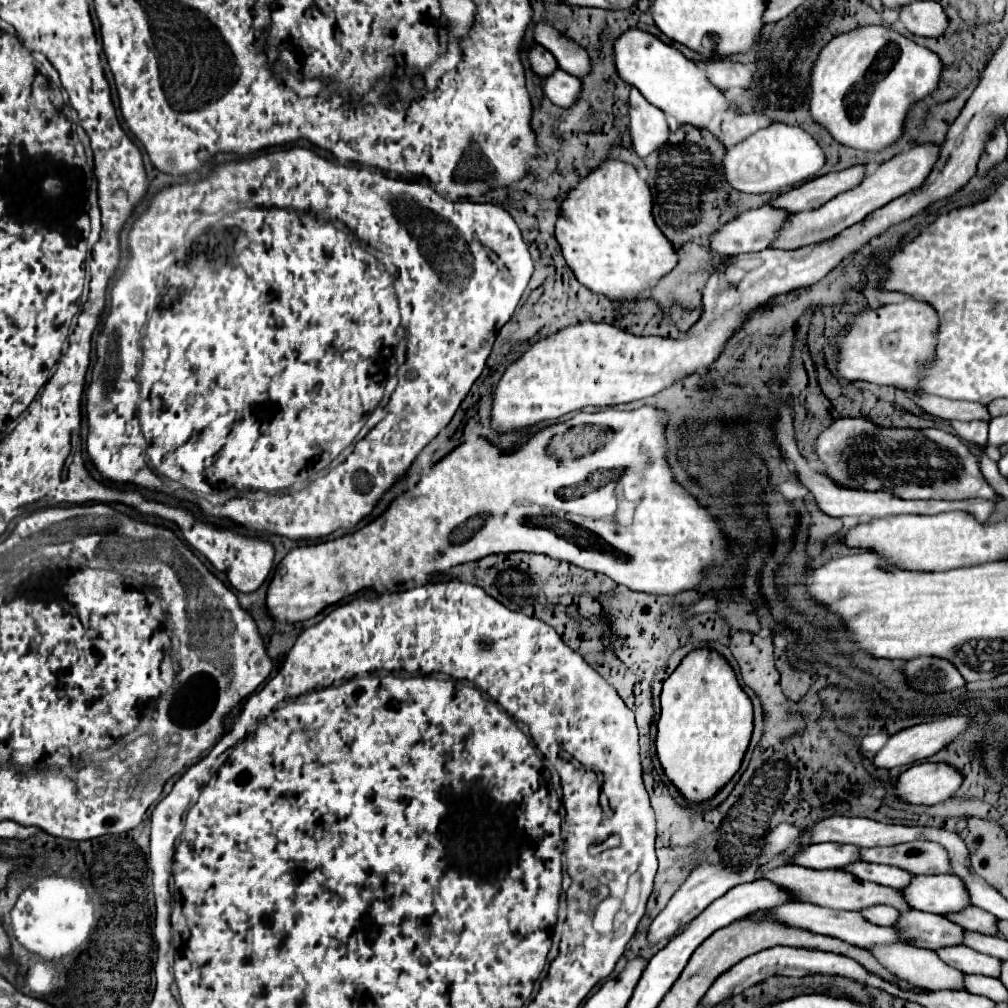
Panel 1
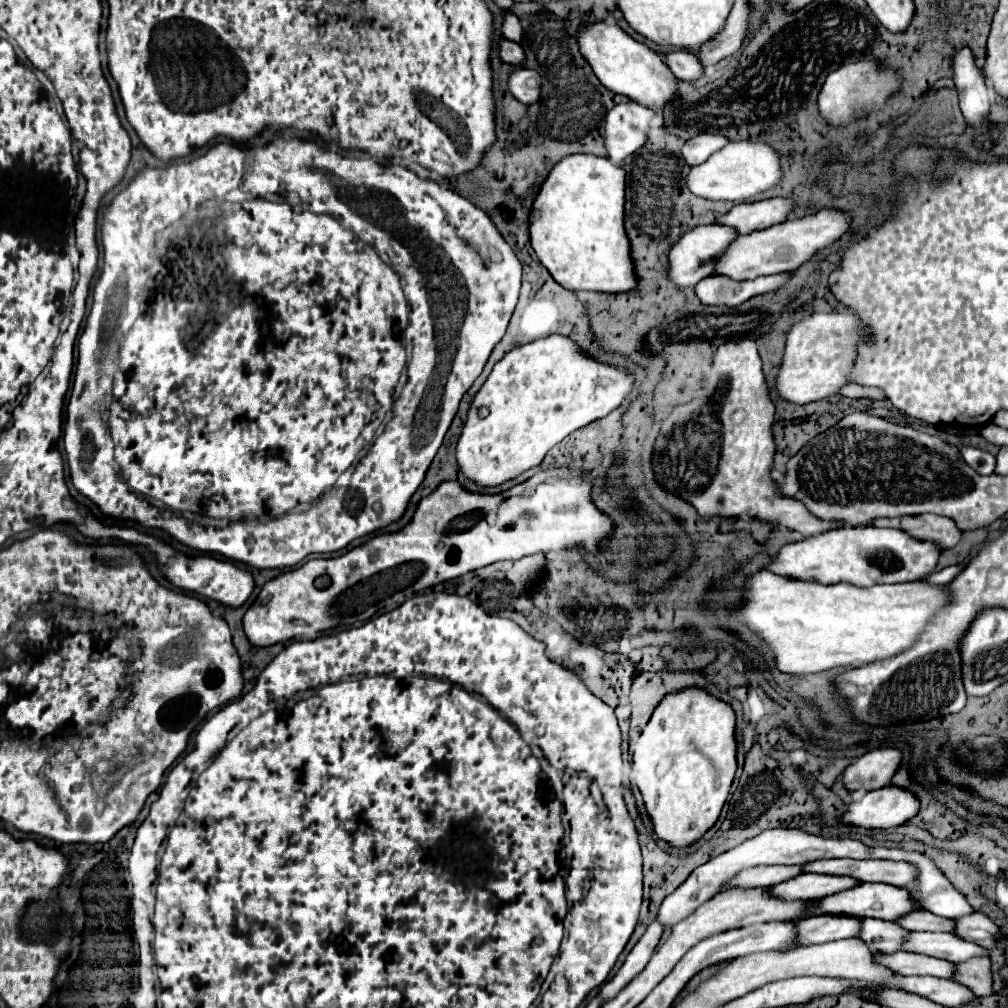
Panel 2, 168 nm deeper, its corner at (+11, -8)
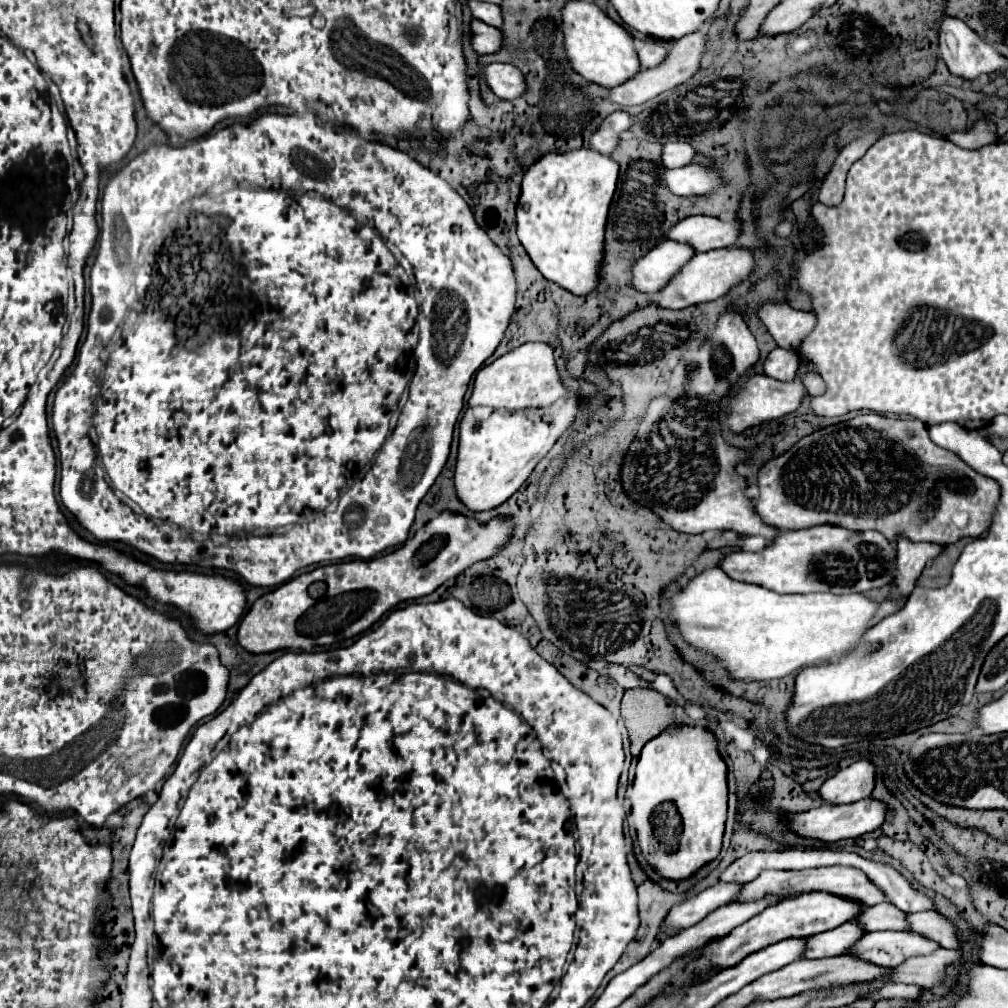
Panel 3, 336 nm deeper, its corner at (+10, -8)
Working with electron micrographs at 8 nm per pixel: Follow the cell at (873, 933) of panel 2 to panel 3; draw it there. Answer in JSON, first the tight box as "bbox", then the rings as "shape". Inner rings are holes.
{"bbox":[802,922,864,960],"shape":[[[854,922],[842,924],[830,932],[810,936],[802,958],[812,960],[812,958],[826,958],[826,956],[840,956],[850,944],[854,944],[862,936],[864,936],[864,932]]]}

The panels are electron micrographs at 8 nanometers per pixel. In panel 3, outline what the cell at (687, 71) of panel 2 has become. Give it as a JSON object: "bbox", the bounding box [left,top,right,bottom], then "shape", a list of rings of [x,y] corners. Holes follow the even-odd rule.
{"bbox":[636,40,666,68],"shape":[[[644,40],[636,42],[636,52],[642,68],[658,66],[666,58],[666,48],[658,40]]]}

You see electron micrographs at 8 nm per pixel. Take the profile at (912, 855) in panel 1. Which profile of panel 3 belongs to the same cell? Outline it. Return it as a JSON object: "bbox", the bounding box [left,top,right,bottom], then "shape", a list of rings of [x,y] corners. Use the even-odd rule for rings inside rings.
{"bbox":[738,866,884,908],"shape":[[[832,866],[832,868],[812,868],[812,870],[766,870],[762,872],[754,882],[742,886],[742,892],[738,892],[738,900],[760,900],[768,894],[780,894],[780,896],[798,896],[806,892],[828,892],[834,896],[846,896],[846,900],[858,900],[864,908],[870,908],[874,904],[880,904],[884,894],[874,888],[874,884],[864,876],[864,872],[858,872],[856,868],[844,868],[844,866]]]}

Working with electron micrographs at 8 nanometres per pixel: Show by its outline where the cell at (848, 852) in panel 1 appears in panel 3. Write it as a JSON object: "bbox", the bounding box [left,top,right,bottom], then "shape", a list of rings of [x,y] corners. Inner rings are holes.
{"bbox":[662,882,742,930],"shape":[[[718,882],[716,886],[696,894],[694,898],[682,902],[682,904],[676,904],[670,914],[666,916],[664,924],[662,924],[662,930],[668,930],[668,928],[690,928],[694,926],[698,920],[706,918],[710,912],[714,912],[714,908],[720,908],[722,904],[728,904],[740,890],[742,886],[740,884],[726,884],[726,882]]]}

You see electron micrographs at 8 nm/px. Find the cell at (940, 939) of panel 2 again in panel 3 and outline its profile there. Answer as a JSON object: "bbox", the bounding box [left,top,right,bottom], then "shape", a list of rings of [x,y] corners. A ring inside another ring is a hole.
{"bbox":[844,930,938,966],"shape":[[[886,930],[886,932],[868,932],[858,940],[858,944],[852,944],[844,954],[854,956],[858,960],[866,960],[870,964],[880,966],[898,966],[910,956],[916,954],[930,954],[936,950],[938,944],[912,932],[898,932],[898,930]]]}

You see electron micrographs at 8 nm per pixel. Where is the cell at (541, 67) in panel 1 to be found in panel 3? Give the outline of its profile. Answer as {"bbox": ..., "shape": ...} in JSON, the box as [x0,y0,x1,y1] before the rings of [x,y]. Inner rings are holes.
{"bbox":[470,20,502,54],"shape":[[[472,20],[470,30],[472,30],[472,48],[478,54],[494,54],[500,50],[502,34],[498,28],[482,24],[480,20]]]}

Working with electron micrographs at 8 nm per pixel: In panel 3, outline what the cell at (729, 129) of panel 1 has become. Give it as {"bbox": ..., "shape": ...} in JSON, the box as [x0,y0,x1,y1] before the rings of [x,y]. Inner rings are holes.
{"bbox":[662,142,696,168],"shape":[[[666,142],[662,148],[662,166],[664,168],[680,168],[692,162],[696,156],[694,148],[686,142]]]}

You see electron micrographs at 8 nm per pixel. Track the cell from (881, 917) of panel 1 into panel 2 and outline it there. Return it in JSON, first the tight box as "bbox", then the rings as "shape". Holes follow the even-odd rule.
{"bbox":[799,916,861,944],"shape":[[[813,916],[799,922],[799,944],[823,944],[839,938],[857,938],[861,934],[861,918],[853,916]]]}

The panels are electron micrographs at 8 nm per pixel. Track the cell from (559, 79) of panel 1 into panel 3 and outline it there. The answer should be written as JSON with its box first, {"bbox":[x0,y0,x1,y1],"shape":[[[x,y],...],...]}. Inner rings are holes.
{"bbox":[482,64,526,100],"shape":[[[488,64],[482,68],[482,72],[490,90],[502,100],[518,98],[526,90],[522,72],[518,72],[518,68],[512,64]]]}

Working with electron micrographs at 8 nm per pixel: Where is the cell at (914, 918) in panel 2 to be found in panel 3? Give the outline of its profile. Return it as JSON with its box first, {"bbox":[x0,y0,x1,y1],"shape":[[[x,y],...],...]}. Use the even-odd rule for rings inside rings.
{"bbox":[854,902,908,932],"shape":[[[882,902],[874,908],[862,910],[862,916],[854,920],[856,924],[862,924],[864,932],[874,930],[904,930],[908,926],[906,914],[898,908],[894,908],[890,902]]]}

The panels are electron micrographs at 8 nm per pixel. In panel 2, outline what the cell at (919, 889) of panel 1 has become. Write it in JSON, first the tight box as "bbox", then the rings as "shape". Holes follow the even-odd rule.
{"bbox":[817,884,917,920],"shape":[[[859,884],[857,888],[821,898],[817,906],[821,914],[847,914],[881,920],[897,920],[917,908],[917,904],[909,900],[909,890],[893,888],[889,884]]]}

